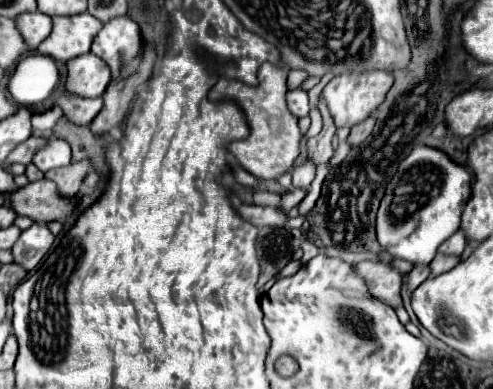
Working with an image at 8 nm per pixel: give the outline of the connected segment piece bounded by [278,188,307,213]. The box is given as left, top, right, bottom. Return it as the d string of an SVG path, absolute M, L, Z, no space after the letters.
M296 188L291 192L285 193L278 204L278 207L284 211L289 212L293 207L298 206L298 204L304 199L306 191Z

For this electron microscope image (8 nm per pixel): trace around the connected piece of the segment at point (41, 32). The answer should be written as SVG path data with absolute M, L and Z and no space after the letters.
M32 12L32 14L22 14L16 16L14 22L18 24L18 32L22 32L22 38L26 40L26 46L30 50L36 50L42 40L48 38L52 30L52 20L50 16L42 12Z

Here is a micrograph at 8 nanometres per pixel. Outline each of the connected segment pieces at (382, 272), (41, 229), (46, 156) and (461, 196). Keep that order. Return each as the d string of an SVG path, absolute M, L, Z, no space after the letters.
M360 262L356 270L366 280L368 290L374 298L382 300L392 308L402 306L402 298L400 298L402 274L398 272L398 268L382 262Z
M34 222L28 230L22 232L18 242L12 248L14 262L22 264L26 270L34 270L34 266L48 254L56 236L48 230L46 224Z
M50 138L50 144L42 148L42 152L34 154L32 160L42 172L48 172L52 168L68 166L70 164L70 146L62 138Z
M416 146L406 156L382 198L376 232L380 246L392 256L410 260L412 264L430 264L438 246L446 242L458 228L462 208L470 198L470 174L442 150Z

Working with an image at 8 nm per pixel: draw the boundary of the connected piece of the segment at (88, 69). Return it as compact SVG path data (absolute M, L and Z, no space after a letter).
M90 52L66 62L66 68L68 68L66 90L78 96L86 96L86 98L102 96L112 80L110 68Z

